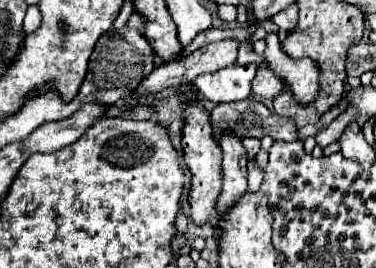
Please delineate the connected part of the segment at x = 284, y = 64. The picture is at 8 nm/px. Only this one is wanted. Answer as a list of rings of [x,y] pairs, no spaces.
[[[275,33],[267,35],[265,59],[269,61],[271,69],[281,79],[287,81],[287,85],[293,91],[293,97],[301,105],[307,105],[317,97],[319,69],[317,69],[313,59],[291,59],[289,55],[285,55],[283,49],[281,49],[281,41],[277,39]]]

